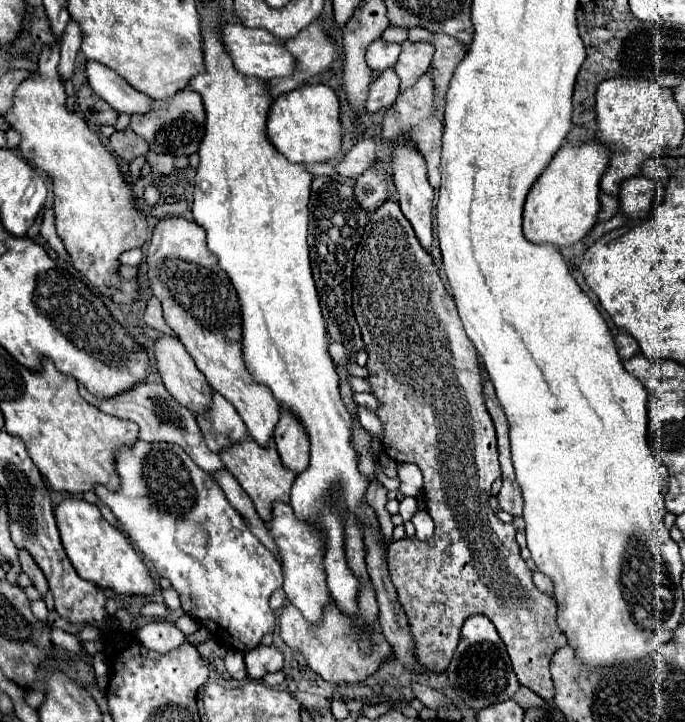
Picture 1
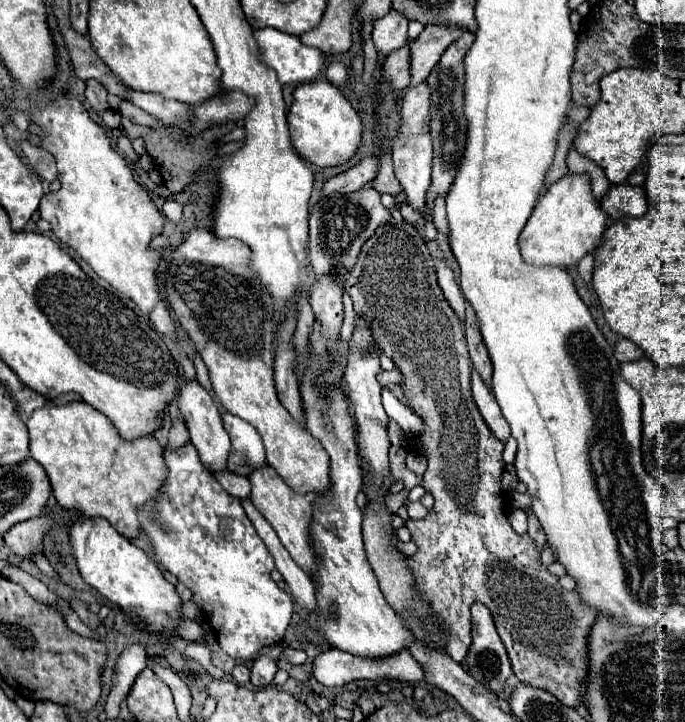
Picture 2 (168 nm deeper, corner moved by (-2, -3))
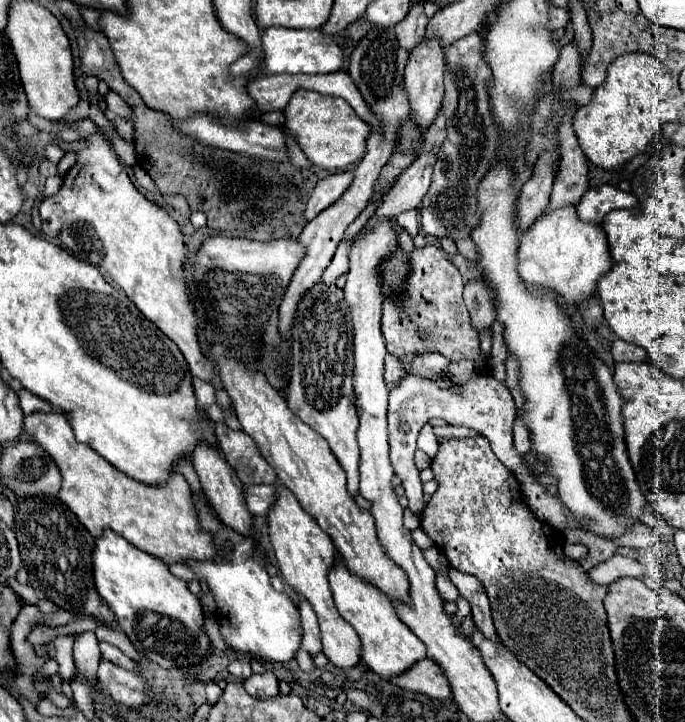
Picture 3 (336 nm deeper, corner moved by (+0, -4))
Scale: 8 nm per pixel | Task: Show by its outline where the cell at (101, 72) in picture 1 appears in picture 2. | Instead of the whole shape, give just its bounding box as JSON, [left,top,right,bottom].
[129,92,191,124]

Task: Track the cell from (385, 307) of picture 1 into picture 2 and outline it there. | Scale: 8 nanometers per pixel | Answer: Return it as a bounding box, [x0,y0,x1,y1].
[345,222,597,706]

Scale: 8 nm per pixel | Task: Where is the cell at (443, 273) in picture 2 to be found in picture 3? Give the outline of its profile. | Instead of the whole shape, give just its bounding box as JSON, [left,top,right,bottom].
[381,245,487,371]

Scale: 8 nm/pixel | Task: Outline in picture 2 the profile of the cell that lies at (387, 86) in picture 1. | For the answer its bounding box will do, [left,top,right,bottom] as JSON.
[383,40,411,90]

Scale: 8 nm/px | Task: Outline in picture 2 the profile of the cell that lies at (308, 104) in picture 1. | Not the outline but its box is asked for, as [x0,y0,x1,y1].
[287,82,361,168]

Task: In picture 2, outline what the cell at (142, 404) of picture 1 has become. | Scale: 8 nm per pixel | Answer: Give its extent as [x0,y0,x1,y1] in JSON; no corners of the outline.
[215,472,251,498]

